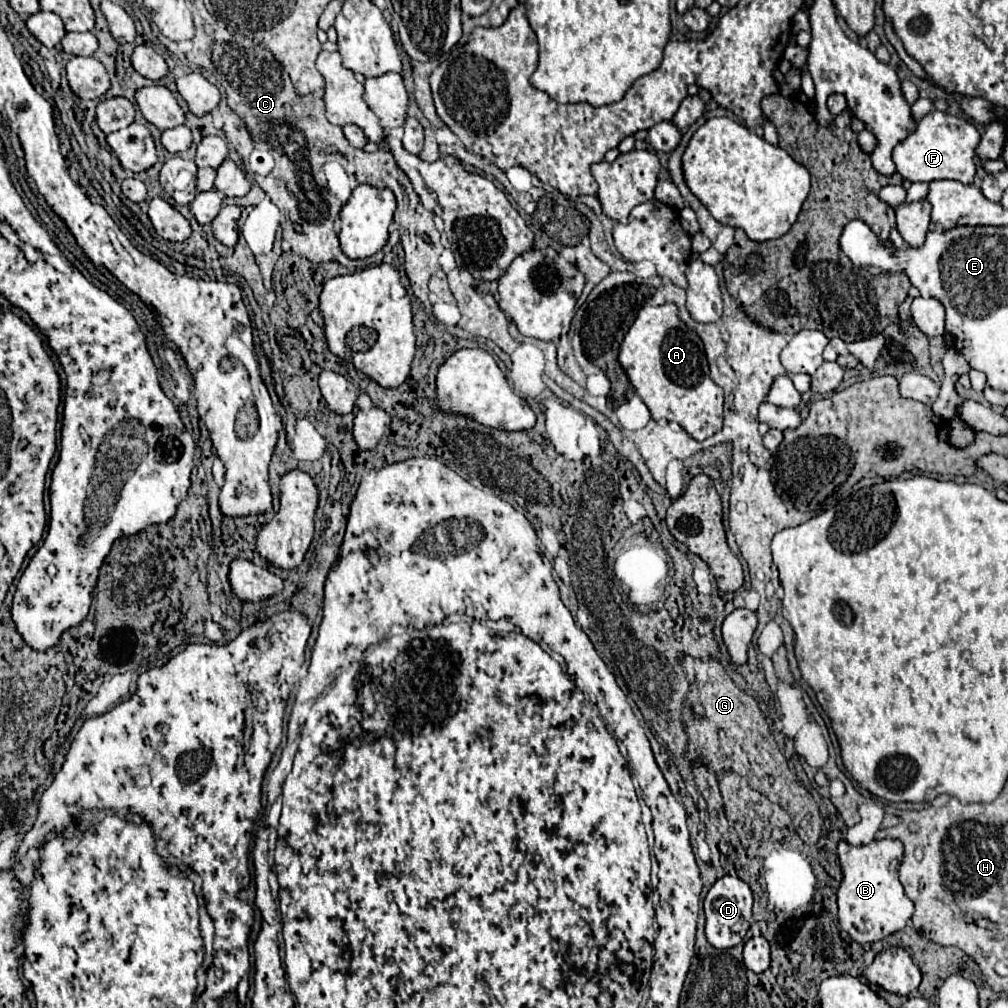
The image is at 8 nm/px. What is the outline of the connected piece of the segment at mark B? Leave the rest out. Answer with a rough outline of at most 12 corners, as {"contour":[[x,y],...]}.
{"contour":[[900,839],[838,843],[838,921],[854,941],[904,929]]}

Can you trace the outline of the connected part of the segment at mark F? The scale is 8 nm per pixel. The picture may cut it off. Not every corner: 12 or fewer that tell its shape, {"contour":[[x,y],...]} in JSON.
{"contour":[[942,111],[894,147],[910,183],[972,183],[978,131]]}

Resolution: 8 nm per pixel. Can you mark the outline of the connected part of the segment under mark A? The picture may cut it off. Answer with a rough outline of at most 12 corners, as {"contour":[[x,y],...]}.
{"contour":[[674,303],[642,307],[618,361],[654,421],[696,441],[724,391]]}

